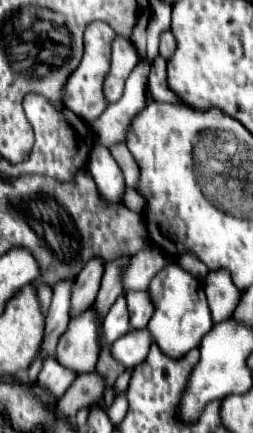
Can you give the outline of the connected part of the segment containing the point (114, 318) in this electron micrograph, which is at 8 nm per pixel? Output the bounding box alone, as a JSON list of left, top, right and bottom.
[103,295,131,345]

